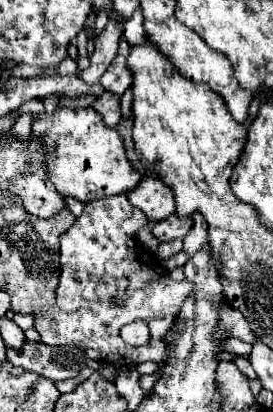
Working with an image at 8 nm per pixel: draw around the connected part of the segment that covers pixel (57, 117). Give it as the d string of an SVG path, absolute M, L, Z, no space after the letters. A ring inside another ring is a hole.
M59 108L53 114L39 114L33 122L33 136L43 136L49 180L63 196L73 196L87 204L105 196L125 194L141 180L141 174L133 170L125 156L119 132L107 128L93 108Z

